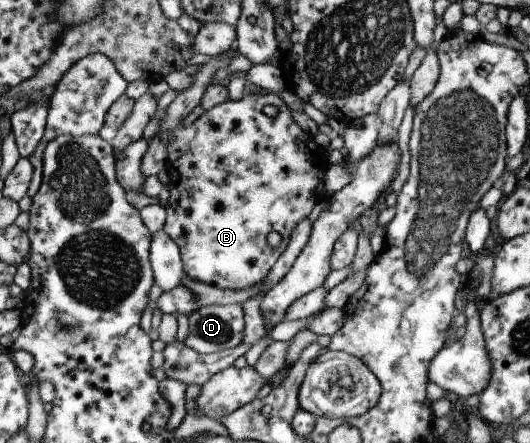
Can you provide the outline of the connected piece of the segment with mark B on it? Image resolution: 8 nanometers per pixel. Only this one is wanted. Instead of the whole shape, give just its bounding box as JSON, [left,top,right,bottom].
[164,91,330,290]

